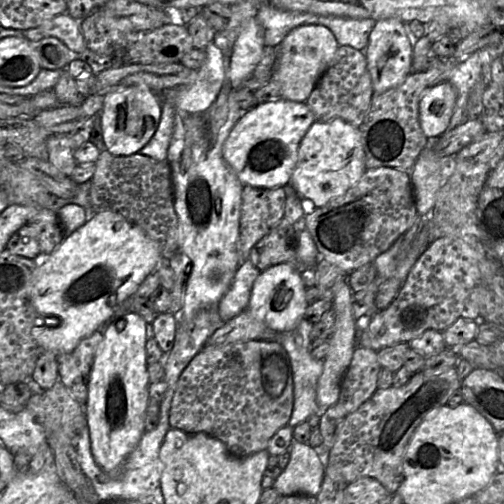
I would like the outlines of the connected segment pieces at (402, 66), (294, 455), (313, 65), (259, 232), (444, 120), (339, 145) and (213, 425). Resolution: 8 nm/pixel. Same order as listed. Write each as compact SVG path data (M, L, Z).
M396 18L379 19L369 35L368 44L363 51L367 69L371 77L374 93L382 93L399 86L410 74L413 44L407 36L406 25Z
M293 440L290 461L272 487L283 496L303 494L316 497L323 482L325 465L326 454L322 455L319 449L308 443Z
M306 24L292 29L279 46L278 61L274 64L272 79L280 84L282 98L306 102L320 77L333 61L339 44L326 26Z
M243 185L237 243L239 266L249 259L253 246L284 219L285 199L283 187L255 188Z
M447 80L430 87L421 96L419 123L429 141L436 140L448 130L456 99L456 90Z
M341 118L316 120L300 143L290 182L307 207L322 207L343 196L359 181L365 171L360 128Z
M246 340L205 345L181 373L171 401L169 424L186 433L206 433L220 440L236 457L265 450L271 437L288 425L294 406L292 365L278 341Z

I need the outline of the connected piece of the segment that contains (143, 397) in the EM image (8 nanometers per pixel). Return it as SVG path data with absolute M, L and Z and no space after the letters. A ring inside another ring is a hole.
M129 313L106 327L93 362L88 383L88 397L84 404L85 416L93 457L96 463L107 472L116 470L124 462L145 433L144 416L149 401L148 386L150 383L146 342L150 336L150 324L140 315Z

